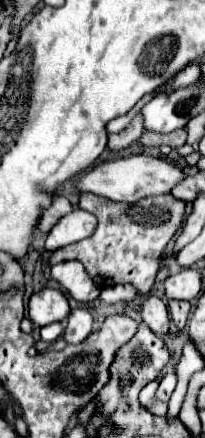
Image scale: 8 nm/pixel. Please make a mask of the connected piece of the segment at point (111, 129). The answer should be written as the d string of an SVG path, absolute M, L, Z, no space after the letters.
M148 93L148 95L146 95L142 101L138 101L136 107L134 107L132 111L128 111L124 117L116 117L116 119L112 119L112 121L108 123L108 127L106 127L106 131L108 131L108 133L118 133L118 131L122 131L122 129L130 123L130 117L134 117L134 115L140 111L140 107L142 107L148 99L152 99L154 95L156 95L156 93Z

